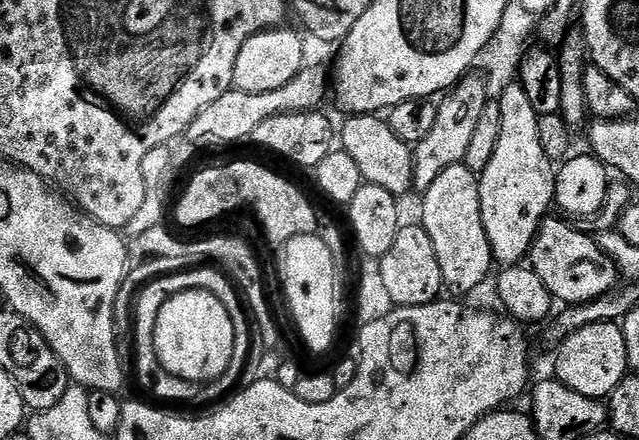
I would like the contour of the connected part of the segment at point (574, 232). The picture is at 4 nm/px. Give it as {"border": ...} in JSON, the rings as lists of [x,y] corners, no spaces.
{"border":[[[548,216],[540,224],[531,245],[531,269],[541,276],[541,280],[545,280],[545,288],[549,288],[552,299],[559,301],[560,298],[567,306],[579,306],[611,293],[620,285],[619,269],[599,249],[599,243],[592,235],[582,234],[570,221],[559,218]]]}

